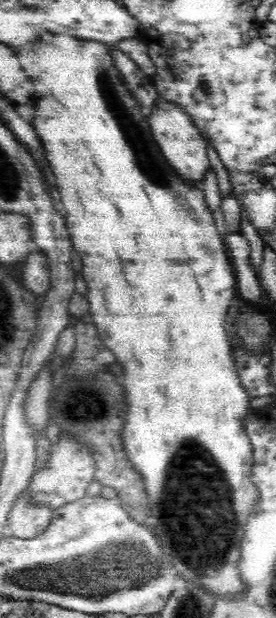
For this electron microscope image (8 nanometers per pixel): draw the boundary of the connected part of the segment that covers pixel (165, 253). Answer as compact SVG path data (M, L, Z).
M40 31L39 37L40 43L34 47L34 49L28 49L28 47L22 47L16 51L16 57L20 61L20 67L26 71L26 75L30 77L30 81L34 83L34 89L38 91L38 95L42 97L38 101L38 105L34 107L34 117L32 117L31 125L35 132L37 133L37 139L41 141L41 149L44 151L44 159L47 162L48 172L51 174L53 179L53 185L58 188L58 193L60 193L60 201L64 205L64 211L67 215L65 216L65 228L69 233L69 240L72 242L74 251L77 251L82 260L81 274L87 283L87 294L85 298L88 300L90 315L92 315L92 321L95 328L98 330L99 338L101 342L106 345L108 350L112 353L116 353L116 357L120 357L120 367L124 371L124 389L128 389L128 413L126 413L126 426L124 427L123 433L121 434L121 439L123 441L124 450L128 453L128 460L132 461L132 465L135 465L136 470L142 474L144 481L144 492L146 492L146 497L149 499L149 505L147 507L147 515L145 520L142 522L145 526L151 528L154 533L156 533L156 538L160 541L160 545L163 546L164 554L170 555L172 553L171 559L174 568L178 575L185 579L187 583L198 583L202 586L204 590L210 590L216 599L220 597L236 598L243 593L245 585L241 583L241 580L236 577L236 569L232 569L232 565L236 565L236 557L240 557L240 541L242 541L242 535L244 535L244 525L246 525L246 519L252 515L252 505L256 507L256 502L260 501L259 495L257 495L255 485L248 485L248 477L244 477L244 469L250 469L250 482L251 482L251 469L253 466L253 450L250 443L248 433L243 424L243 419L250 411L249 402L252 398L248 397L248 394L244 392L244 386L240 382L240 376L236 374L236 363L233 361L232 348L228 343L228 335L226 334L226 329L224 329L224 319L226 319L226 313L229 310L230 303L234 303L234 300L238 300L236 293L234 293L234 287L236 285L236 276L234 276L234 266L229 255L226 255L227 248L225 244L222 244L222 239L218 235L216 230L216 225L214 224L214 218L212 217L212 212L206 205L204 200L204 192L202 192L200 185L192 184L191 181L186 181L181 178L176 170L173 169L169 161L164 159L163 153L160 151L159 145L155 143L154 137L152 137L152 132L150 131L150 125L148 125L147 114L143 111L139 101L136 97L132 96L132 92L128 89L126 85L125 78L122 77L118 68L114 66L114 58L112 58L111 45L105 44L101 41L84 40L79 38L72 38L68 35L62 37L62 35L56 35L56 33L46 33L46 31Z

